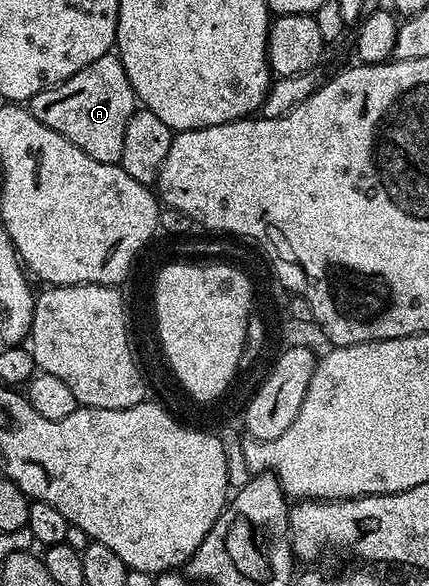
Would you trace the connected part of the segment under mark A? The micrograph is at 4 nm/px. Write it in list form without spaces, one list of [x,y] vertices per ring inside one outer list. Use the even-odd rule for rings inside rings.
[[[115,52],[93,60],[93,64],[81,68],[81,72],[29,99],[30,112],[41,124],[77,144],[77,148],[93,156],[93,160],[113,163],[118,163],[121,156],[125,124],[129,124],[129,116],[136,108],[135,89]]]

